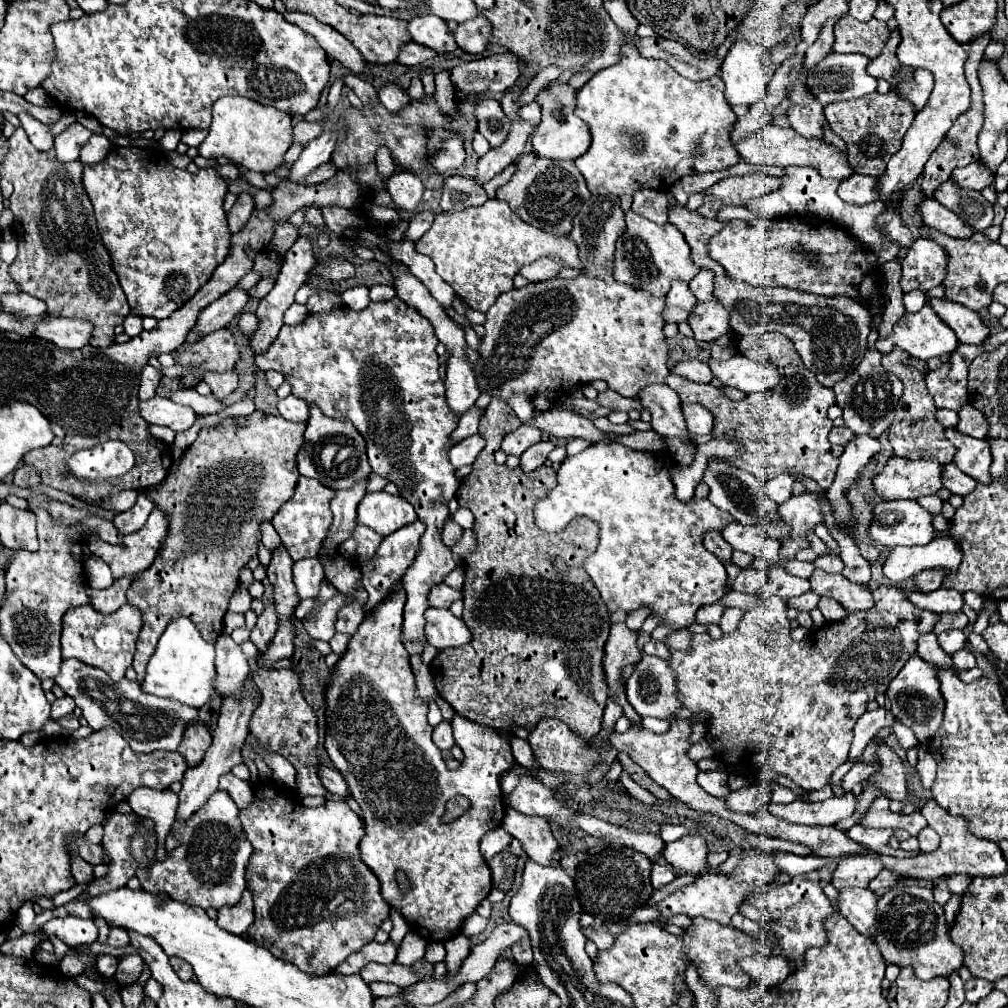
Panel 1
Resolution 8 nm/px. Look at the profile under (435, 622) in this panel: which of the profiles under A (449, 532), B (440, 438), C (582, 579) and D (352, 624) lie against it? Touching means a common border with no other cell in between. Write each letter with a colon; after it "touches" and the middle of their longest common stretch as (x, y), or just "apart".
A: apart
B: touches (425, 623)
C: touches (465, 643)
D: apart

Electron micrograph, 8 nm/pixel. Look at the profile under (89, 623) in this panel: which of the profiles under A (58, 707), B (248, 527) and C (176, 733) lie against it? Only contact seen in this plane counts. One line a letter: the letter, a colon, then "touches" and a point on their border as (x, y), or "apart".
A: apart
B: touches (138, 632)
C: touches (96, 667)

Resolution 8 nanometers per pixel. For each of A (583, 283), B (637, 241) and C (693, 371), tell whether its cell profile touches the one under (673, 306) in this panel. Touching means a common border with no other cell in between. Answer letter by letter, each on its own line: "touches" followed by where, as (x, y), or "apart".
A: touches (663, 310)
B: touches (672, 282)
C: apart

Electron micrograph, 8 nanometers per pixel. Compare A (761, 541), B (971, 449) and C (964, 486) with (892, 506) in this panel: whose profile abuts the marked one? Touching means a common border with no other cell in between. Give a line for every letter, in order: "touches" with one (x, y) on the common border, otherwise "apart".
A: apart
B: apart
C: apart

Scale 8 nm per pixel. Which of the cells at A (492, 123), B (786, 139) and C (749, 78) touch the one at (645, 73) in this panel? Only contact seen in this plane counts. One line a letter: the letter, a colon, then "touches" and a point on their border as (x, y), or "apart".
A: apart
B: touches (738, 152)
C: touches (723, 90)

